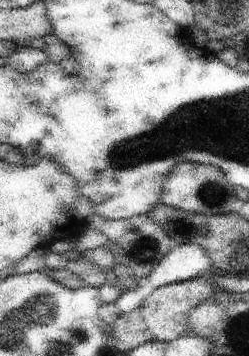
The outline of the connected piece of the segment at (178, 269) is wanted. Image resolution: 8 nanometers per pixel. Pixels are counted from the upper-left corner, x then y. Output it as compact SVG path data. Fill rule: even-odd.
M197 244L176 245L148 275L147 282L155 291L159 287L195 279L213 270L209 254Z

